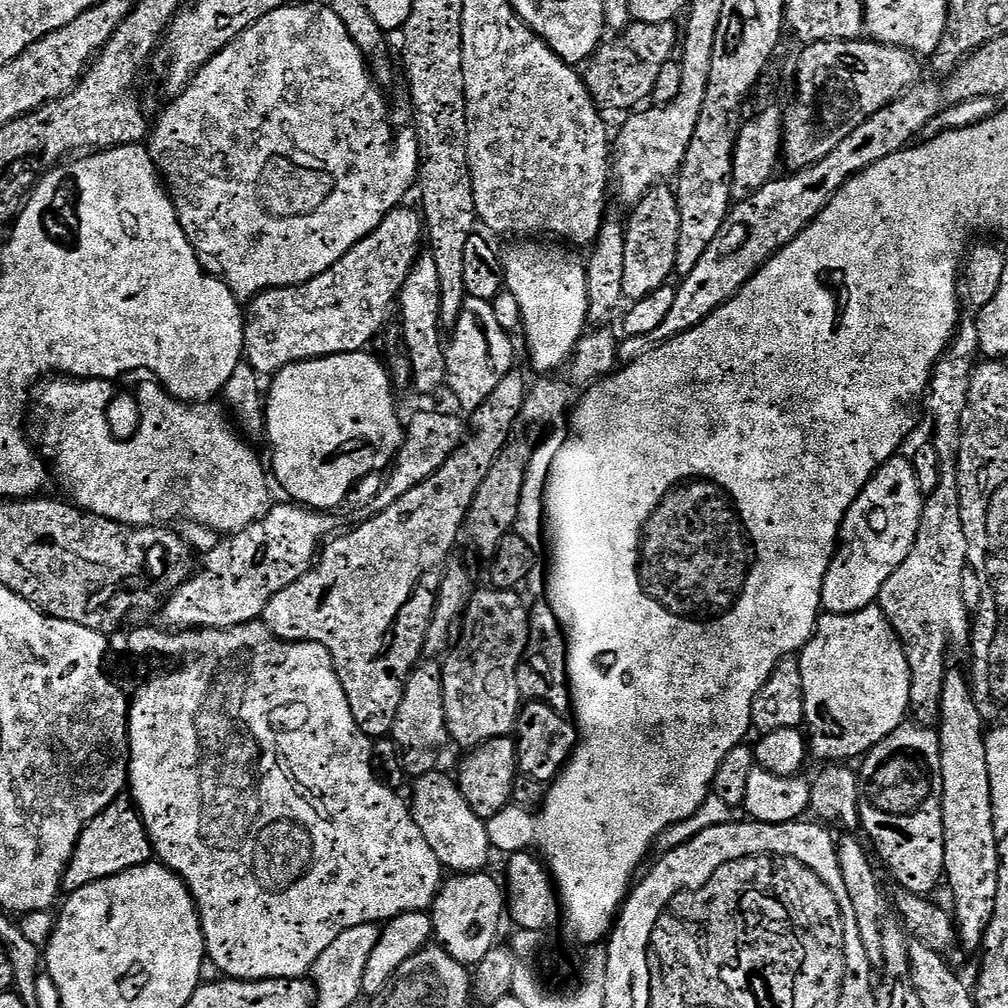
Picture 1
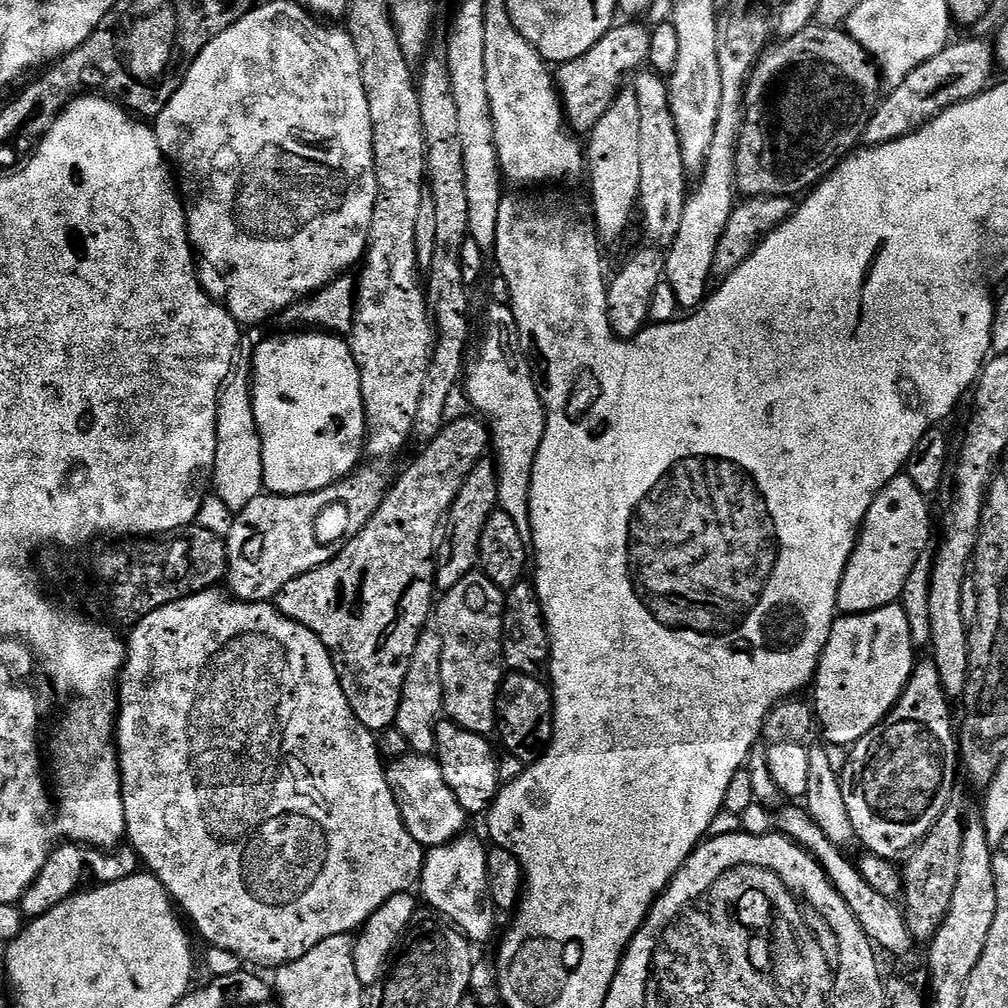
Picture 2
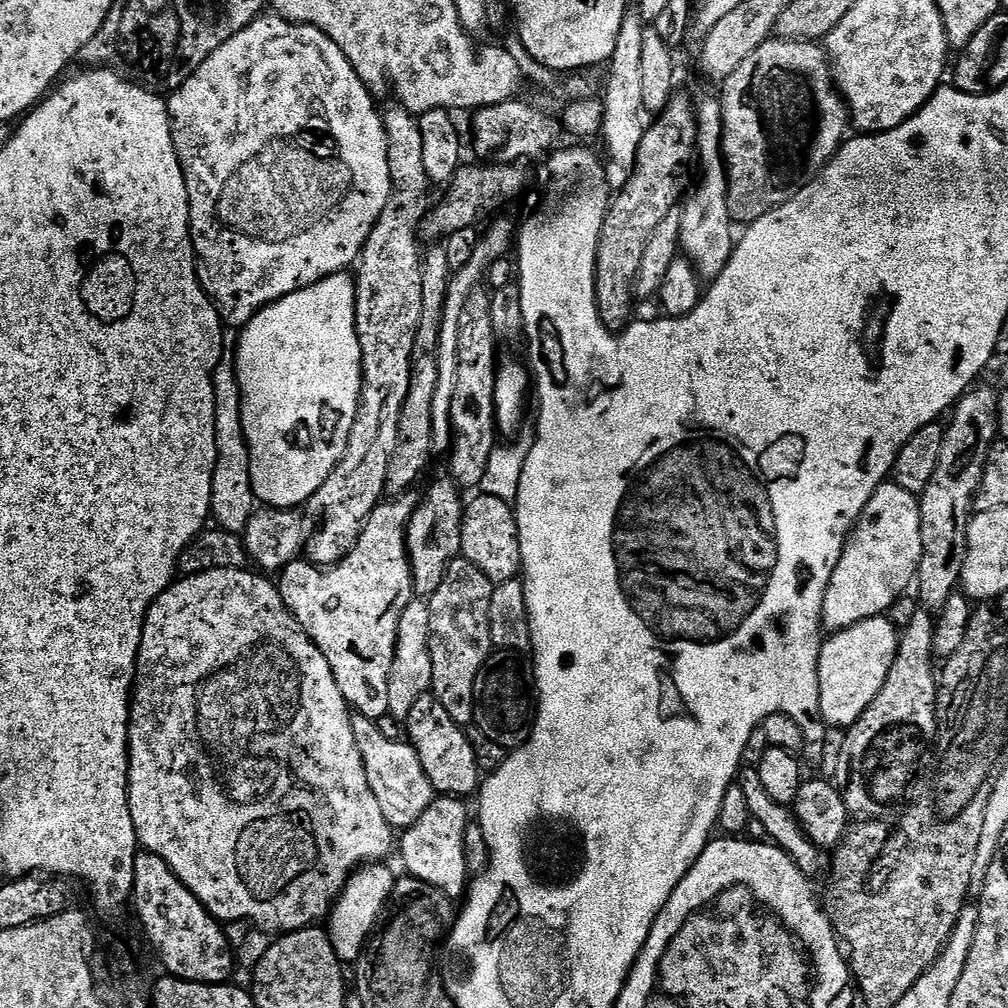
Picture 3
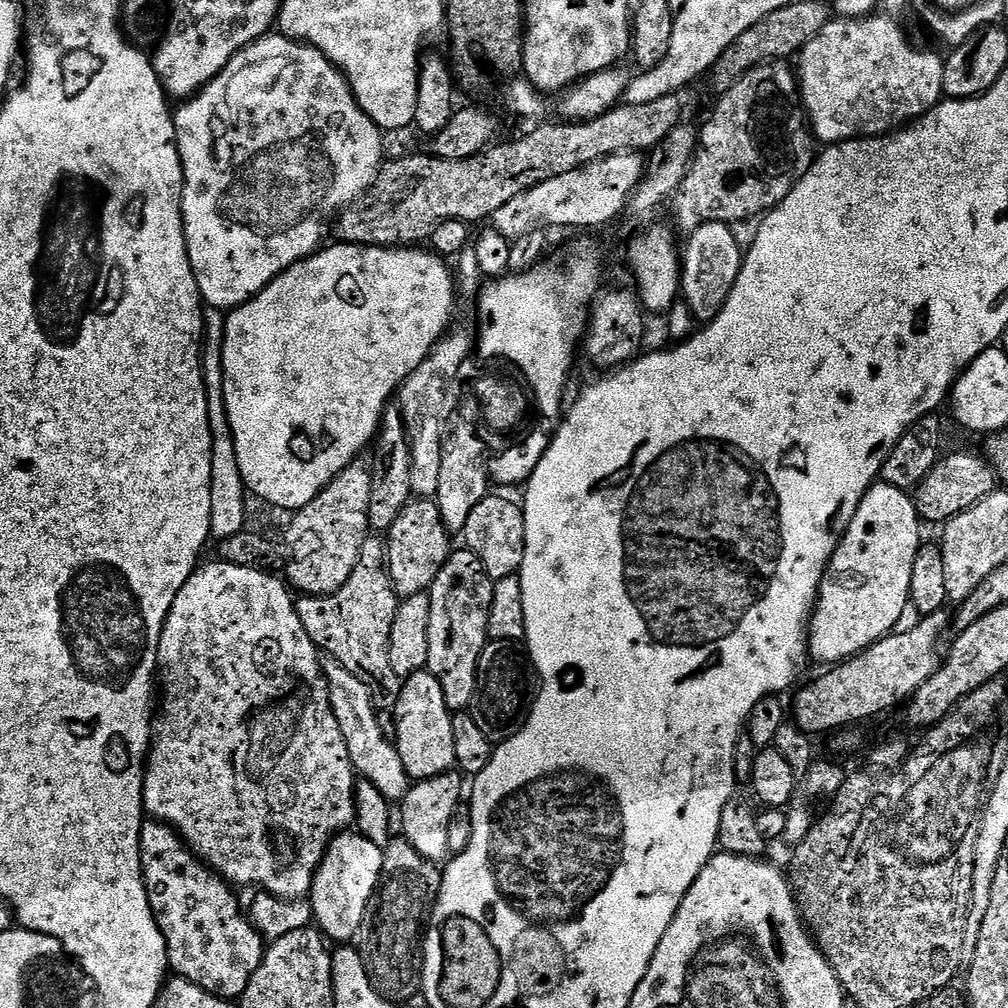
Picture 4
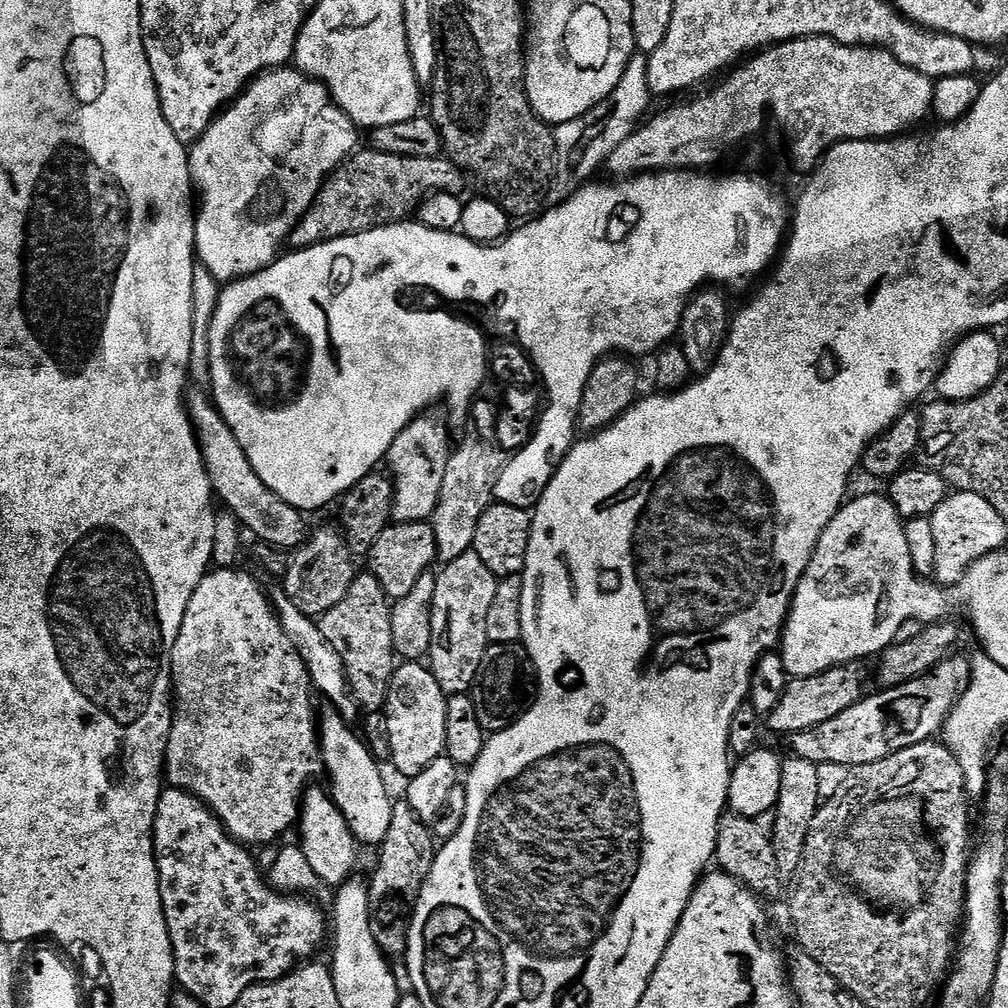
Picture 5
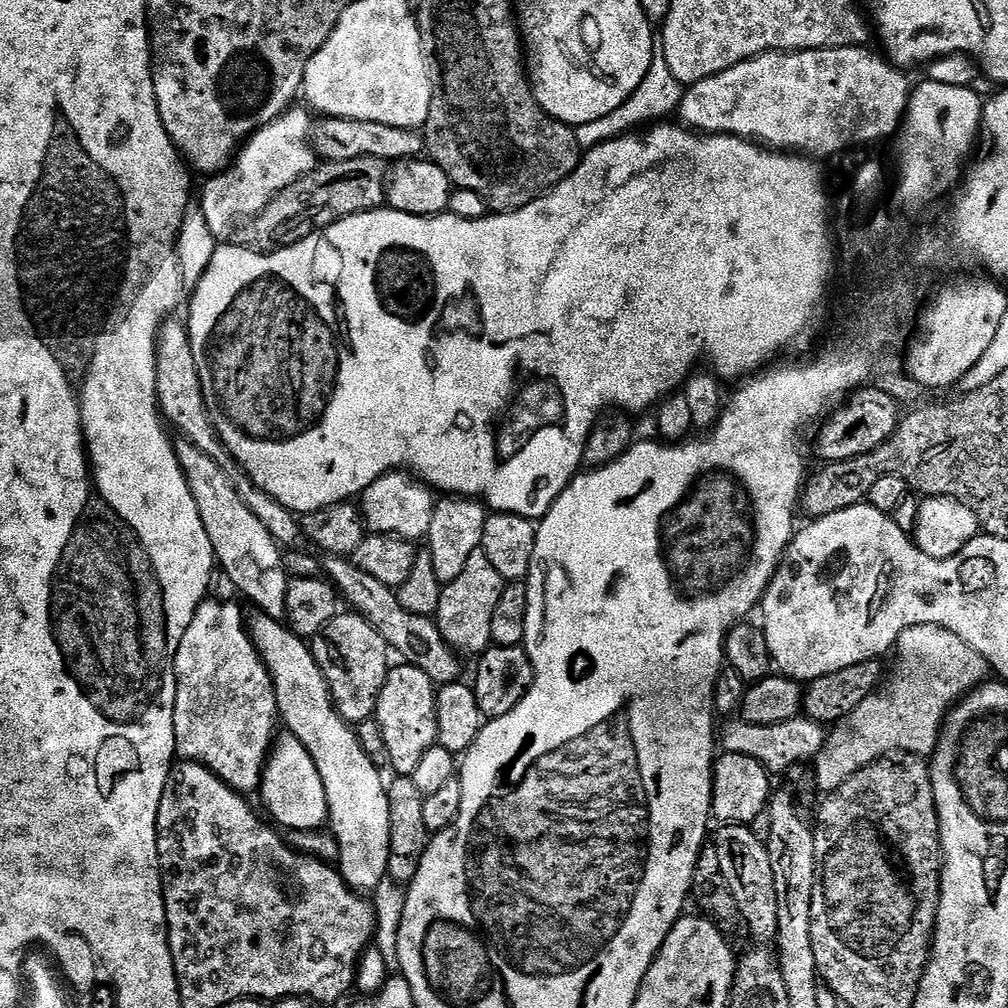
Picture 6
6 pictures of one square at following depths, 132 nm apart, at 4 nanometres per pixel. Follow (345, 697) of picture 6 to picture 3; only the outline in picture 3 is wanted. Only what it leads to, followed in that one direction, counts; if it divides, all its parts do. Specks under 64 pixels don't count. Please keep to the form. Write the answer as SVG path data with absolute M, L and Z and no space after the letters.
M412 496L387 500L377 504L370 513L358 542L340 563L321 570L315 563L297 558L286 565L278 576L285 609L302 632L312 636L321 654L328 659L332 676L336 679L334 687L344 695L345 705L352 707L353 704L352 708L357 713L375 722L382 721L383 716L387 717L390 712L390 670L396 661L396 631L400 615L414 600L412 561L408 559L408 523L417 510L418 500Z

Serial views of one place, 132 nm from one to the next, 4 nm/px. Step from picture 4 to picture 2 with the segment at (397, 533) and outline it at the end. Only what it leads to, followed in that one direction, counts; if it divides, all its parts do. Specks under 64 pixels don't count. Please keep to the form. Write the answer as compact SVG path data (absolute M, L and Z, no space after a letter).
M491 459L479 460L470 470L467 482L462 486L462 490L454 498L450 509L450 520L452 516L452 545L448 548L448 557L444 561L439 561L434 572L434 588L437 593L449 592L457 582L473 571L478 564L480 552L480 534L483 526L488 520L488 516L494 511L494 464Z

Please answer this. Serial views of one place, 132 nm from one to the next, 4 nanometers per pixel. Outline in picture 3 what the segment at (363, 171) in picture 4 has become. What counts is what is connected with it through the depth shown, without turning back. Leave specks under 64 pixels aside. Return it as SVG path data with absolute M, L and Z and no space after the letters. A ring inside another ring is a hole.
M262 14L259 18L254 21L250 26L246 26L238 34L234 34L234 38L230 38L222 46L218 46L218 50L211 52L208 57L204 60L199 61L195 65L196 68L192 72L192 77L177 90L176 93L171 97L167 97L166 103L168 106L168 117L172 123L172 141L174 142L174 150L176 151L176 157L180 163L180 169L184 175L184 185L188 191L186 197L186 207L188 209L188 230L190 233L190 239L192 242L192 250L194 253L194 259L196 262L196 274L200 281L201 288L204 289L205 294L207 294L209 300L213 304L218 306L218 311L220 313L221 321L225 325L231 326L231 324L236 324L235 326L243 326L250 322L250 318L254 318L254 314L259 312L261 308L265 308L267 304L272 304L278 298L286 298L286 294L294 294L298 290L302 290L306 286L310 286L314 282L319 280L324 280L327 276L333 276L336 272L342 272L352 267L359 261L360 252L364 249L364 244L370 238L372 233L372 227L378 222L378 218L384 207L390 194L392 193L392 171L388 165L388 139L384 133L384 121L382 119L381 113L376 112L376 104L372 101L372 96L370 93L369 85L361 82L359 79L351 78L352 80L344 80L344 76L335 68L334 65L328 61L328 56L311 40L308 36L303 36L301 29L295 24L291 24L290 21L284 20L281 16L275 14ZM312 160L337 160L340 164L356 164L360 160L360 165L356 169L348 168L344 172L345 180L331 180L332 172L328 168L320 169L316 168L312 172Z

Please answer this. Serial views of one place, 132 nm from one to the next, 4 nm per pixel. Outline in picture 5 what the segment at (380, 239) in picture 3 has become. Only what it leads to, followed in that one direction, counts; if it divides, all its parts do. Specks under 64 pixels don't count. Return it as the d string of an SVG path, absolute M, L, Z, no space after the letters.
M335 527L332 528L320 528L317 532L315 529L307 537L306 543L295 549L289 570L282 577L284 596L302 614L311 618L319 618L334 610L334 606L338 606L338 602L348 596L350 586L358 575L358 568L352 565L354 557L349 552L348 545L344 543L341 533Z

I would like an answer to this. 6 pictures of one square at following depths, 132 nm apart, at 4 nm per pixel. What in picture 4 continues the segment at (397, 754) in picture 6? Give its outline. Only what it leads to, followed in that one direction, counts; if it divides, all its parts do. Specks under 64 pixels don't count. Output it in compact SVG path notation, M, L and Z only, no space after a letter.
M427 670L415 672L414 675L407 677L401 683L400 696L396 699L394 715L396 715L396 738L394 737L394 745L402 758L406 774L413 781L441 776L443 772L451 772L456 768L454 726L452 725L454 713L449 708L446 698L442 694L442 686L438 682L438 678L434 678L431 672Z

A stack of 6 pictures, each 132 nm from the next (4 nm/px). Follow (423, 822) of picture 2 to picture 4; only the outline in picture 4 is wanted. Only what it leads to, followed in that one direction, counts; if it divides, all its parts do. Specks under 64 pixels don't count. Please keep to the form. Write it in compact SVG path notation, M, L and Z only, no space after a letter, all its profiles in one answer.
M327 657L322 667L328 682L331 709L334 710L338 728L342 731L342 736L346 741L353 768L357 775L370 781L391 803L399 803L411 788L412 780L406 774L402 758L395 745L389 739L386 740L380 728L380 722L376 716L378 712L369 688L332 657Z

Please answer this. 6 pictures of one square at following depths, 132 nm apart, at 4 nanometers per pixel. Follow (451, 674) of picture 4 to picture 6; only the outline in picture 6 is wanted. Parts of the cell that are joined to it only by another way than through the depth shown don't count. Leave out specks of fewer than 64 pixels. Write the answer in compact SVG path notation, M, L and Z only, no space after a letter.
M478 551L470 554L466 567L462 574L458 574L458 578L454 578L454 582L441 587L441 600L436 607L434 619L449 648L460 654L465 652L473 658L488 651L492 644L490 621L494 619L494 610L498 606L498 598L502 598L505 583L502 574L494 570L486 554Z

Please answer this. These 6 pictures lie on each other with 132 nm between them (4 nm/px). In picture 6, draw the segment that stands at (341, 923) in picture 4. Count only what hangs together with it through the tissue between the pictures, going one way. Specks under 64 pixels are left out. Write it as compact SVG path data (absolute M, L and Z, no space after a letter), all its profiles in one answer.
M284 735L275 741L268 762L264 766L264 804L273 816L271 819L281 829L315 832L329 823L326 786L322 786L322 774L318 774L318 766L314 766L314 758L310 758L306 746L302 746L302 742L298 742L296 736Z

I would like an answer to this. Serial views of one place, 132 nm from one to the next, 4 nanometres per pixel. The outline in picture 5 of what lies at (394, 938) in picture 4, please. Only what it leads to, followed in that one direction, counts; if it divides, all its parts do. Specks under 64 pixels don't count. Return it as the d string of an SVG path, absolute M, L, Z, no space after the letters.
M396 802L390 814L390 830L386 830L386 838L378 845L378 852L380 857L376 860L372 880L367 881L370 930L374 934L374 942L378 942L385 956L403 957L408 951L408 927L412 912L416 909L420 888L432 869L437 849L429 825L414 814L407 802Z

